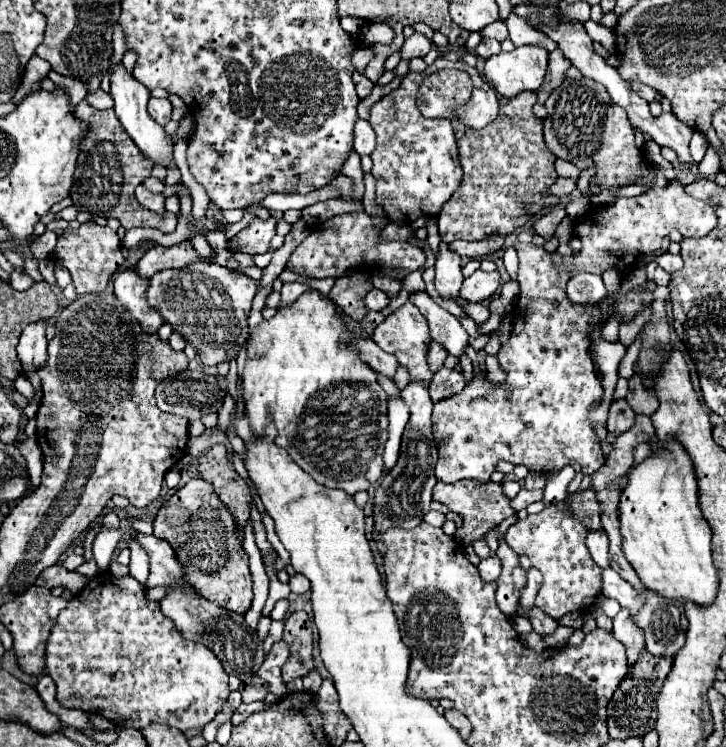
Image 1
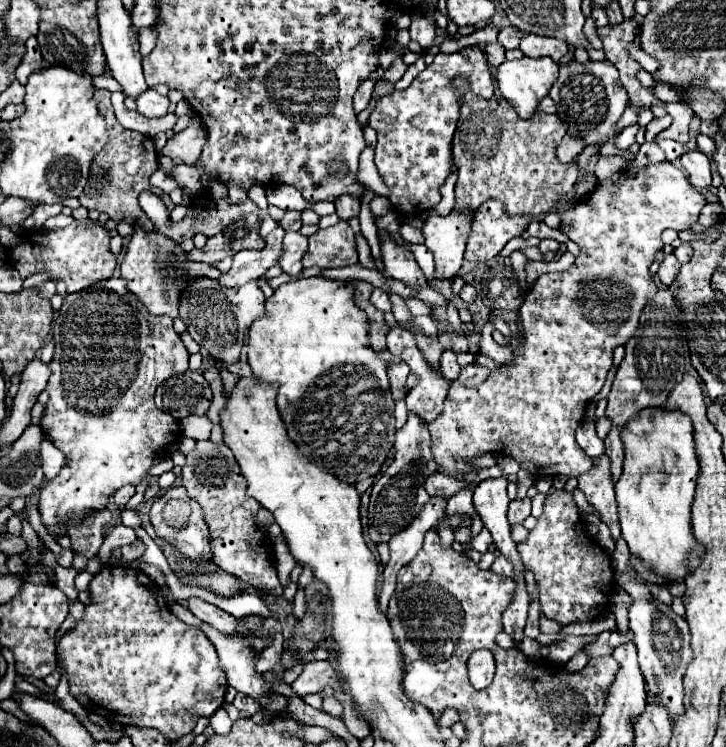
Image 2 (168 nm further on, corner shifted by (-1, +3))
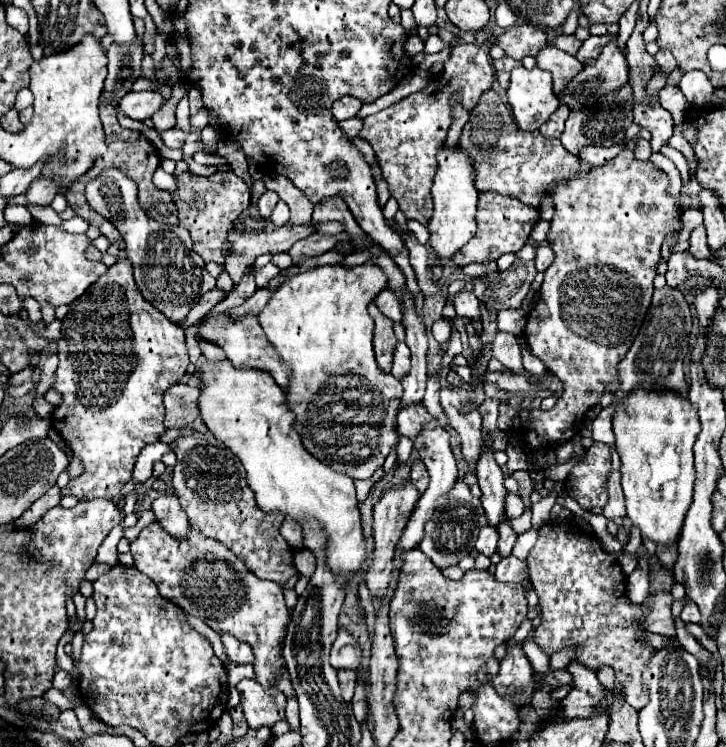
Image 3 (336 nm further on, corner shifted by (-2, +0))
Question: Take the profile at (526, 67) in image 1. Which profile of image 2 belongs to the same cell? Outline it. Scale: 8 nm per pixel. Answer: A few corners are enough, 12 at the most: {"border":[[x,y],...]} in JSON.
{"border":[[551,57],[497,67],[497,85],[519,117],[537,111],[557,79]]}

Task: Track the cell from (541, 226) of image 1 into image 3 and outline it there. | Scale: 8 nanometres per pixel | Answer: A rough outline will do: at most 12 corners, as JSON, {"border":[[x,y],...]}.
{"border":[[538,248],[534,262],[536,270],[544,270],[552,264],[552,250]]}

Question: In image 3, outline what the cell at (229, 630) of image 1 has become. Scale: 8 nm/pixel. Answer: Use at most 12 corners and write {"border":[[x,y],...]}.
{"border":[[254,680],[238,682],[250,728],[284,720],[286,696]]}

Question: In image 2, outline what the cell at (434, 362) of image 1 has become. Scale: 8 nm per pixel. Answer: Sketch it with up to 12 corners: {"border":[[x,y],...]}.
{"border":[[443,351],[441,371],[451,381],[459,375],[453,351]]}

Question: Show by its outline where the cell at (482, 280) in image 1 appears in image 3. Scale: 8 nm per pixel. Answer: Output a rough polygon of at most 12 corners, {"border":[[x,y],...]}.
{"border":[[464,290],[454,296],[456,314],[480,318],[478,298]]}

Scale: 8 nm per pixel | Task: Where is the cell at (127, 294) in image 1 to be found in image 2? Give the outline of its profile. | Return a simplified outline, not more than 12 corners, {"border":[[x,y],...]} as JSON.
{"border":[[141,227],[119,275],[151,315],[175,319],[179,291],[199,275],[183,249]]}

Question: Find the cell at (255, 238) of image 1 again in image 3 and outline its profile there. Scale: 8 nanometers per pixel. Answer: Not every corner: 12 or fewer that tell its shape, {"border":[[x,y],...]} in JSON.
{"border":[[234,172],[176,178],[180,226],[224,264],[228,222],[250,204]]}

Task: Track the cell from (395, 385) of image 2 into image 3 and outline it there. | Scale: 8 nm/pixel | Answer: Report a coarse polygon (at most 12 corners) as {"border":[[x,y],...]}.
{"border":[[422,404],[398,414],[398,432],[414,440],[432,416]]}

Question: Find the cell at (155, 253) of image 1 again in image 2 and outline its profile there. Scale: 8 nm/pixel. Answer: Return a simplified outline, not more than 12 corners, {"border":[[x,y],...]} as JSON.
{"border":[[247,215],[185,255],[215,265],[243,249],[263,249],[259,221]]}

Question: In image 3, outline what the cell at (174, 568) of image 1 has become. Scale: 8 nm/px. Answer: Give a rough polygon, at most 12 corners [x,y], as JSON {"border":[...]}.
{"border":[[222,636],[228,658],[234,664],[254,664],[248,644]]}

